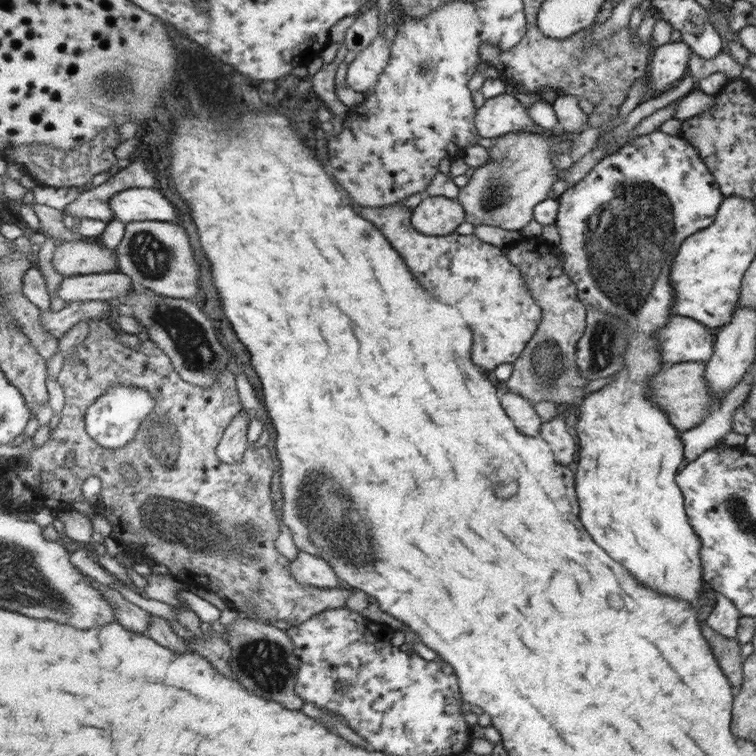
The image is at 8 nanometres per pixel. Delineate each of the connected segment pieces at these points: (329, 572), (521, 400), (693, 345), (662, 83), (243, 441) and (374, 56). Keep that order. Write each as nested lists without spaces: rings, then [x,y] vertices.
[[[300,550],[292,562],[292,574],[300,583],[319,588],[337,588],[340,576],[332,564],[320,555]]]
[[[507,391],[503,393],[504,410],[507,416],[514,421],[517,430],[521,430],[524,435],[535,437],[538,435],[541,422],[535,413],[532,403],[522,395]]]
[[[671,313],[665,326],[655,330],[658,352],[663,365],[707,362],[711,356],[713,332],[703,323]]]
[[[669,41],[655,47],[651,55],[650,69],[647,79],[649,88],[655,92],[663,92],[671,88],[671,82],[681,80],[687,70],[689,45],[683,41]]]
[[[245,409],[226,428],[224,437],[218,446],[218,455],[227,466],[240,463],[244,459],[245,451],[251,445],[248,439],[248,430],[252,417],[252,410]]]
[[[379,35],[369,46],[357,52],[347,65],[346,84],[351,90],[360,93],[373,89],[382,70],[388,68],[389,60],[389,41]]]

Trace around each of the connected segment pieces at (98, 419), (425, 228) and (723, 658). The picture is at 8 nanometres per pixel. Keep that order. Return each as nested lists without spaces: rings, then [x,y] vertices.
[[[115,385],[103,393],[87,411],[86,431],[101,446],[113,450],[126,448],[139,432],[140,426],[156,410],[156,398],[144,388],[135,387],[133,390],[127,385]]]
[[[422,196],[418,206],[412,209],[410,225],[420,234],[434,235],[445,238],[463,222],[463,206],[459,206],[456,199],[443,198],[442,196]]]
[[[701,624],[701,636],[707,641],[721,672],[729,679],[731,686],[737,690],[742,684],[742,662],[739,655],[739,642],[735,638],[728,639],[717,634],[707,624]]]

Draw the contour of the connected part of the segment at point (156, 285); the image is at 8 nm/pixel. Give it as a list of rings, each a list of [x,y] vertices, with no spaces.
[[[145,221],[126,224],[126,232],[117,249],[120,271],[139,287],[171,298],[189,299],[199,294],[201,266],[195,260],[187,230],[171,222]]]

